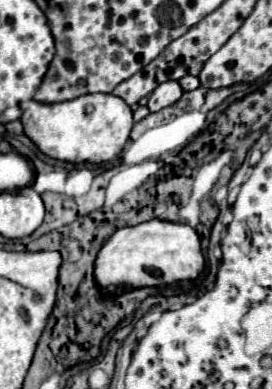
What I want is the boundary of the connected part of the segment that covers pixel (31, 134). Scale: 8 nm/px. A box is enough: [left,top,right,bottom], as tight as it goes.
[21,93,133,163]

